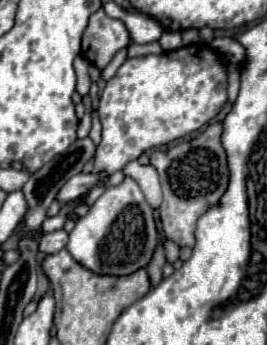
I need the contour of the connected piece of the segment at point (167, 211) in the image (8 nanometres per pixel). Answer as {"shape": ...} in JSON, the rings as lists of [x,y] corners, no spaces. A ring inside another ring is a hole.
{"shape":[[[221,123],[209,125],[199,137],[191,141],[181,141],[167,151],[153,151],[151,165],[159,171],[161,187],[163,187],[163,203],[159,207],[163,217],[163,229],[169,241],[177,243],[179,247],[193,247],[195,245],[195,223],[197,219],[219,203],[221,195],[229,185],[229,169],[225,149],[221,145]]]}

